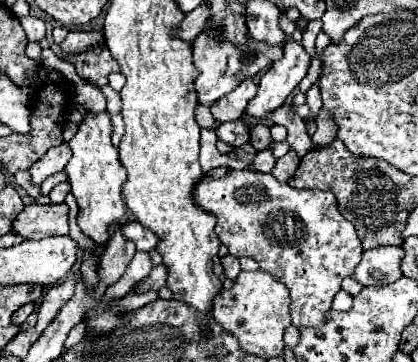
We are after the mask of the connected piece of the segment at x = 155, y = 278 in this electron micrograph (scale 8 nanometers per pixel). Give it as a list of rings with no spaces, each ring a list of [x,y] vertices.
[[[157,265],[157,267],[153,267],[153,271],[151,271],[151,275],[145,279],[145,281],[141,281],[141,293],[145,293],[145,291],[151,291],[151,289],[161,289],[161,287],[165,287],[165,281],[167,281],[167,271],[165,271],[167,267],[165,265]]]

